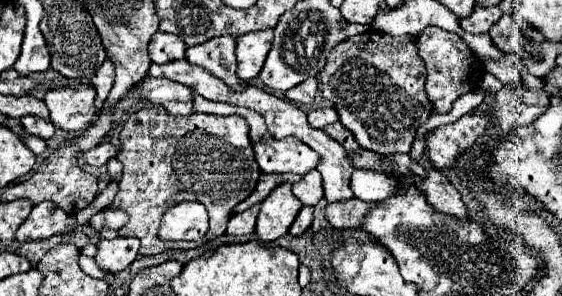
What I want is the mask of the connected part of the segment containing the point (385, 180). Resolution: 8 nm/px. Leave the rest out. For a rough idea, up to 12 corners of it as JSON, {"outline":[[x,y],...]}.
{"outline":[[355,169],[351,191],[361,201],[385,201],[397,181]]}

